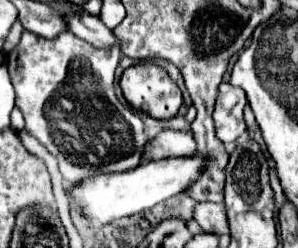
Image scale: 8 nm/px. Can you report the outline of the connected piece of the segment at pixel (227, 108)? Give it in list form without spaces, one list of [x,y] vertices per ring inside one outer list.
[[[221,83],[217,103],[213,109],[215,133],[223,143],[235,143],[245,133],[243,109],[247,105],[245,93],[239,87]]]

